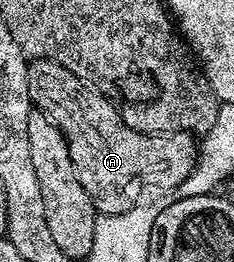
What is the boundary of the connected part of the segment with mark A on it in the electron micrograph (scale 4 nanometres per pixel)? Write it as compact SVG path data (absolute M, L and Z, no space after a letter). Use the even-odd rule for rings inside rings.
M32 59L28 61L28 75L31 88L34 90L34 105L45 113L50 120L64 132L64 138L70 151L70 159L74 171L78 175L78 183L86 187L86 195L94 203L97 214L121 213L130 211L139 205L156 205L159 197L167 198L168 192L179 190L180 184L187 179L196 165L198 141L191 133L170 133L167 135L149 135L139 133L124 122L121 110L116 109L111 100L84 84L66 67L53 61Z

